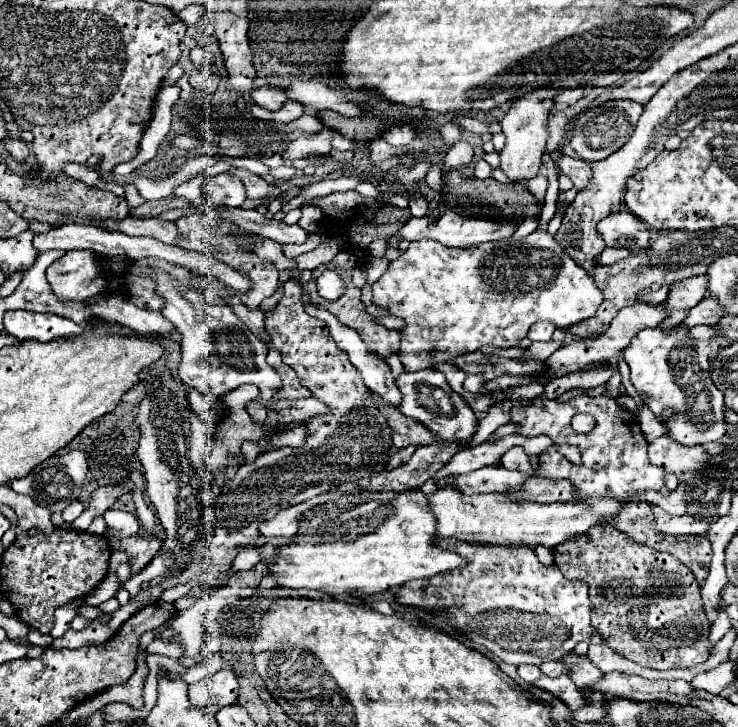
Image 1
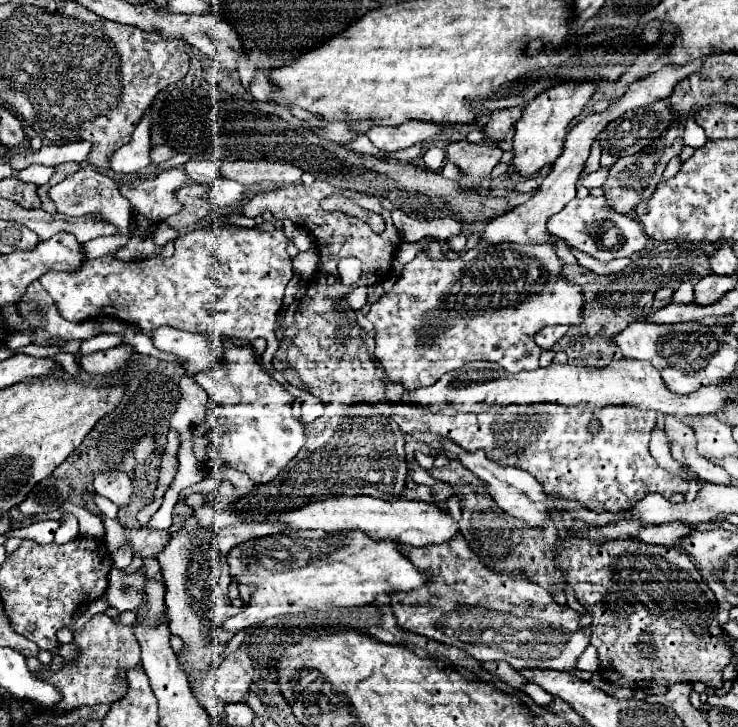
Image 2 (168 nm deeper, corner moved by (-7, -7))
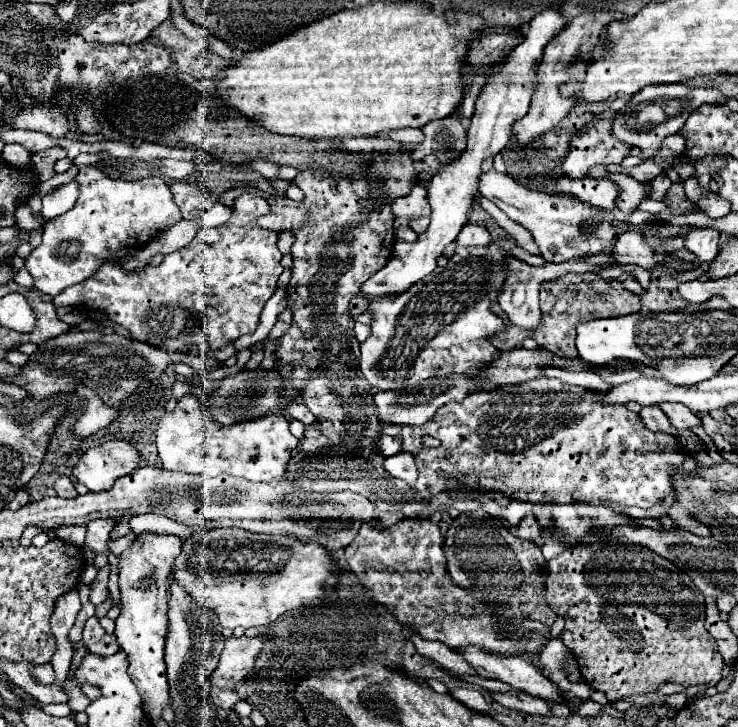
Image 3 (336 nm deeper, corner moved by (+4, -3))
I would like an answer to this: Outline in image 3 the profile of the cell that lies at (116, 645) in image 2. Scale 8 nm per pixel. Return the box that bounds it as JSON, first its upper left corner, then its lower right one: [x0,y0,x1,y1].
[83,615,121,655]

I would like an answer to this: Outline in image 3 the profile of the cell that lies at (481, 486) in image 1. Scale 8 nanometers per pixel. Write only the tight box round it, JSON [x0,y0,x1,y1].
[385,451,417,487]

